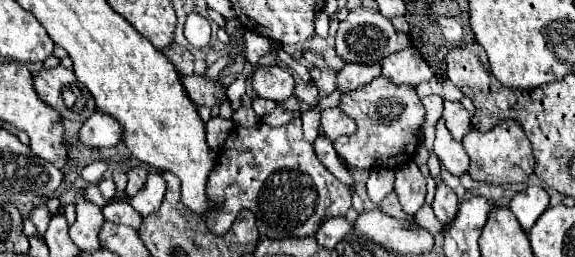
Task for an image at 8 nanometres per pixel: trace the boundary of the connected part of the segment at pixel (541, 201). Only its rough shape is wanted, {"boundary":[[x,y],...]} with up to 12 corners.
{"boundary":[[530,186],[510,200],[528,232],[550,204],[548,192]]}

